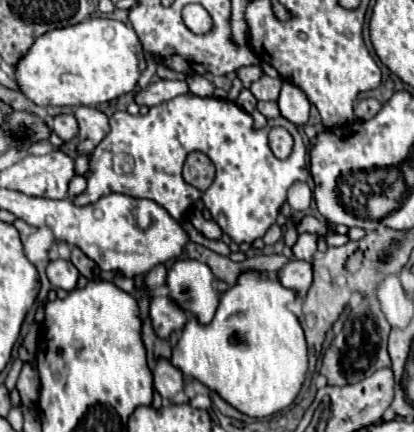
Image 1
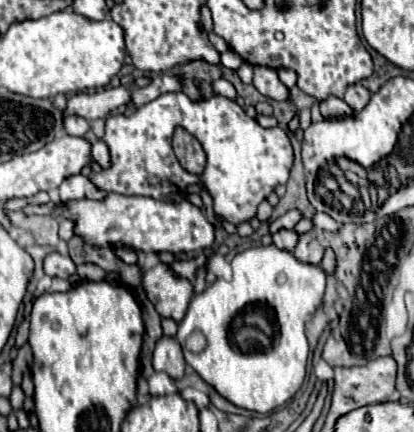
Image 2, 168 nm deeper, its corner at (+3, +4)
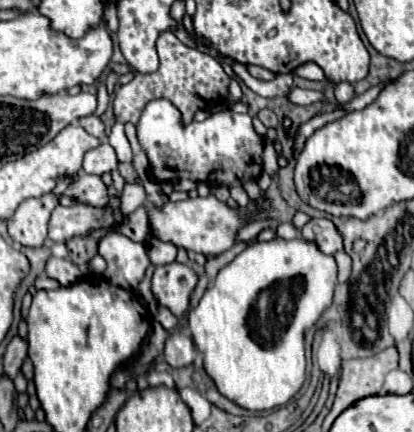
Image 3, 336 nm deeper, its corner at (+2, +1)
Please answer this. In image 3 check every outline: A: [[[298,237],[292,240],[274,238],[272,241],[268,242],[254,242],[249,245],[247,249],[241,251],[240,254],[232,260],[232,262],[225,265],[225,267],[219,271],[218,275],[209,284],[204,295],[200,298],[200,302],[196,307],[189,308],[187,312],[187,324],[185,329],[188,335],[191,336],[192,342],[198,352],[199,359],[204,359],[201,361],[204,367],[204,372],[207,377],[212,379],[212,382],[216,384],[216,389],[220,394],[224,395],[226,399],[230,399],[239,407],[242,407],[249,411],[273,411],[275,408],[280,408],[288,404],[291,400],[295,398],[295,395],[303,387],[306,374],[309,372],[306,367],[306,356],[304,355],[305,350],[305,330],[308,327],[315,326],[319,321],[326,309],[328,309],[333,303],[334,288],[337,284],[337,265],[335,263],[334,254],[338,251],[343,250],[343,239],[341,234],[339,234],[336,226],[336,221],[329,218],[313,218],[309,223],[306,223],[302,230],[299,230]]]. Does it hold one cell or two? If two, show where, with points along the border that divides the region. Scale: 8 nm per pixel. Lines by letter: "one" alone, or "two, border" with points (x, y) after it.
A: two, border (298, 236), (308, 242), (313, 242), (326, 254), (332, 256)

